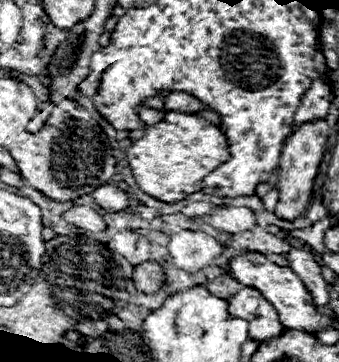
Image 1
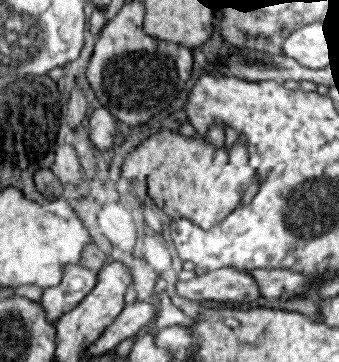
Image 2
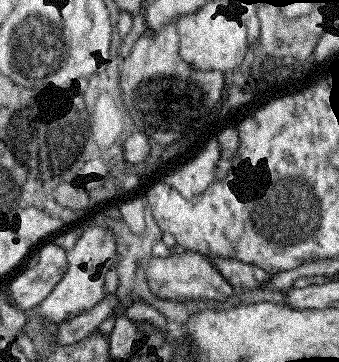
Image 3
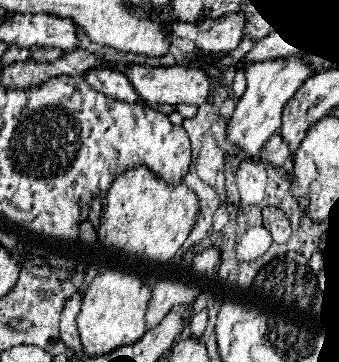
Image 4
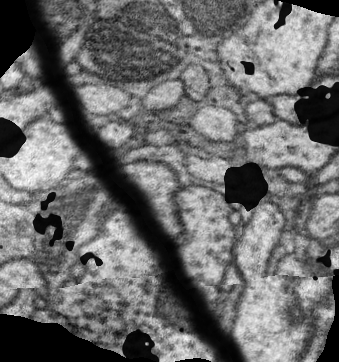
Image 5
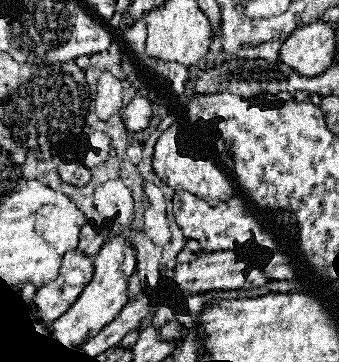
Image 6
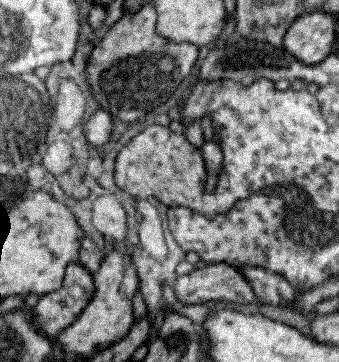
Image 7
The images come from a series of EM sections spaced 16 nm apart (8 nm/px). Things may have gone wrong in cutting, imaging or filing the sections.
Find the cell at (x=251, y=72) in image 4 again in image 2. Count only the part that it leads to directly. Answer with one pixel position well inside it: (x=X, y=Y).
(x=78, y=329)

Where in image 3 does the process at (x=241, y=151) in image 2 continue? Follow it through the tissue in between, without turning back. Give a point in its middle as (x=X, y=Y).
(x=229, y=139)

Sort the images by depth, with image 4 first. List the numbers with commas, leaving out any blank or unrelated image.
4, 5, 3, 7, 6, 1, 2

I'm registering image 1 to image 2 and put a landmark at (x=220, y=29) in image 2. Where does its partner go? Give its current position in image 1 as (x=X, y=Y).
(x=25, y=76)

